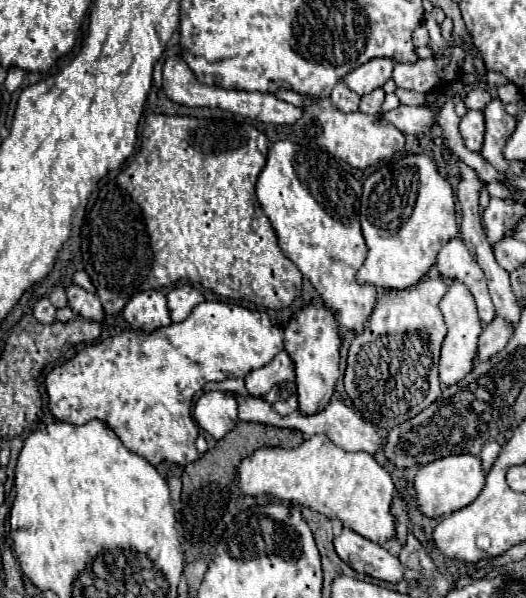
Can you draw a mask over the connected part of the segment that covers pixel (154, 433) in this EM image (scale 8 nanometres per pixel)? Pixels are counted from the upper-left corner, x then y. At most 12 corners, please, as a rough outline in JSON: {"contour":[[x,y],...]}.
{"contour":[[201,302],[45,376],[153,466],[201,458],[191,402],[281,350],[265,312]]}

